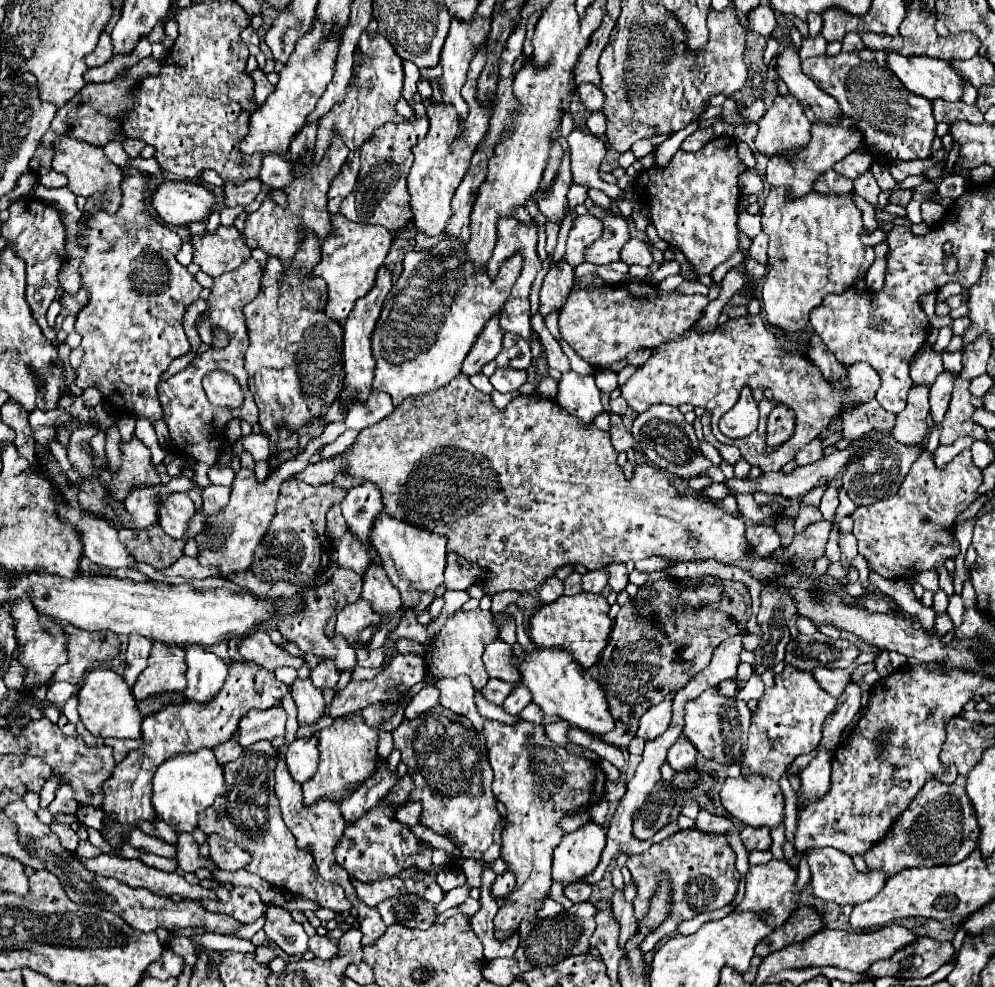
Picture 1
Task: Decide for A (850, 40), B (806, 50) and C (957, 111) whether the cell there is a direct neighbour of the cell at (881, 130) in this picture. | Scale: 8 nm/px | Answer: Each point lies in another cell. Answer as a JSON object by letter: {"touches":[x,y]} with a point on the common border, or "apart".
{"A":{"touches":[853,51]},"B":{"touches":[812,56]},"C":{"touches":[932,112]}}

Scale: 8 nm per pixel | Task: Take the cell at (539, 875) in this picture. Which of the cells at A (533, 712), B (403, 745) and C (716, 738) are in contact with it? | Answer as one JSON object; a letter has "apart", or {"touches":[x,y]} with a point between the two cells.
{"A":{"touches":[531,723]},"B":{"touches":[490,766]},"C":"apart"}

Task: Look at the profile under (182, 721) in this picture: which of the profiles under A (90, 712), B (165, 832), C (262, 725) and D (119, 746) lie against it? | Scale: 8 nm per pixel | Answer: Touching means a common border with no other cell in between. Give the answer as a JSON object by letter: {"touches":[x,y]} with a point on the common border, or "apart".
{"A":{"touches":[140,728]},"B":{"touches":[144,820]},"C":{"touches":[249,711]},"D":{"touches":[129,751]}}

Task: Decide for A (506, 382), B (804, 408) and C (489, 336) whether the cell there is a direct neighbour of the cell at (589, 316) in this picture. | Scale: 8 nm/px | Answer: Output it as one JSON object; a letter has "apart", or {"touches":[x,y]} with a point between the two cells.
{"A":"apart","B":{"touches":[671,339]},"C":"apart"}

